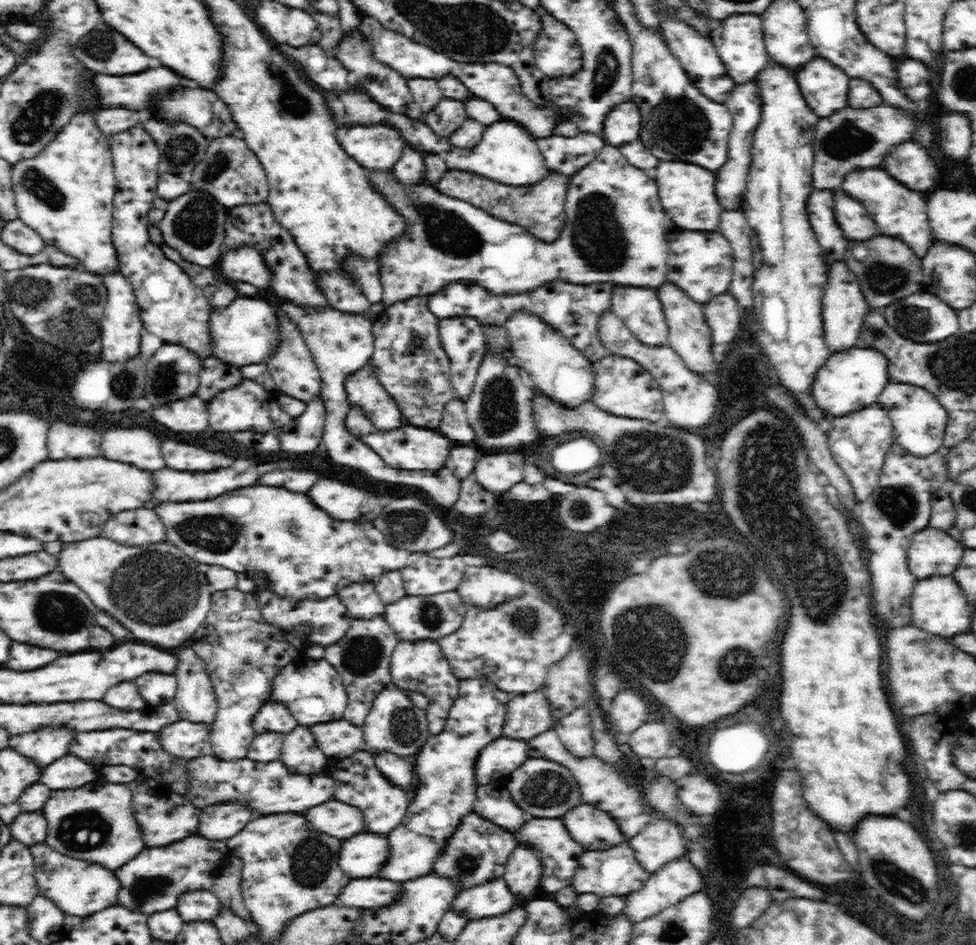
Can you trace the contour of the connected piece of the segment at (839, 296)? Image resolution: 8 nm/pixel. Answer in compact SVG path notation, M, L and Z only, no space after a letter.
M841 261L834 262L827 270L827 285L822 298L823 341L827 349L834 353L855 346L863 318L872 310L860 291L860 282L842 264Z

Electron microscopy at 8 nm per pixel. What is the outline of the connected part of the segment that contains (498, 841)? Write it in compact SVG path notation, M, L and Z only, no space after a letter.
M476 813L464 816L451 835L447 839L446 848L436 858L429 874L450 878L451 882L458 883L459 890L462 891L501 878L510 854L517 847L511 831L486 818L480 818Z

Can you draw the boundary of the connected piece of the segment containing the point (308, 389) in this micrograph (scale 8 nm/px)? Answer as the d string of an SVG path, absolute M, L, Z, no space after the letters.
M282 314L282 334L284 334L284 344L282 348L277 347L277 350L273 351L273 354L269 356L267 368L270 375L274 380L276 388L276 394L284 394L297 398L306 404L314 402L322 390L322 381L319 368L316 366L311 352L308 350L306 342L300 336L298 330L295 330L295 325L289 322L286 314Z

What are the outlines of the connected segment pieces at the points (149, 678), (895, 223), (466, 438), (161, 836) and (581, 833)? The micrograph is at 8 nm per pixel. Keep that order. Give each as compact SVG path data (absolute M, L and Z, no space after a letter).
M144 674L134 680L134 686L146 705L156 707L173 701L176 682L176 677L169 674Z
M869 167L864 170L854 170L846 174L844 190L848 190L850 196L860 200L866 210L872 214L872 221L876 223L881 235L890 236L906 243L910 247L912 255L919 260L926 257L929 252L932 239L932 231L928 226L927 194L920 194L900 184L896 179L892 180L887 172L880 167Z
M454 398L448 402L436 431L455 445L471 444L474 433L466 418L464 401Z
M138 774L135 781L127 783L130 791L130 804L133 810L134 820L140 830L140 839L144 847L157 848L172 845L194 834L199 826L199 816L202 810L174 793L170 784L160 780L151 779Z
M580 803L559 818L564 820L572 840L579 842L586 851L608 850L627 841L610 814L589 804Z

